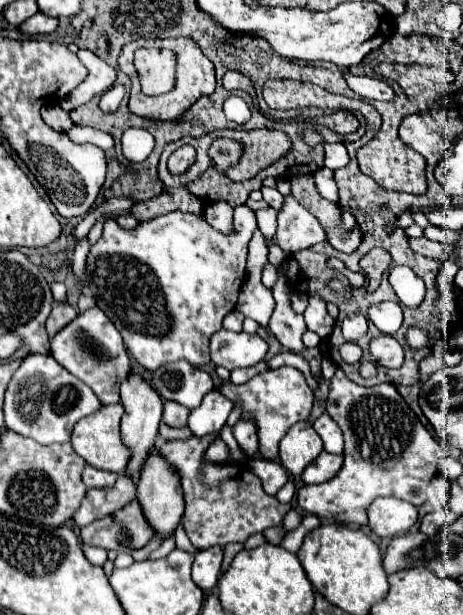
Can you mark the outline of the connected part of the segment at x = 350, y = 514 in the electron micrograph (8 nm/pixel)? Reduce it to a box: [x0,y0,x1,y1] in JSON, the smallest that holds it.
[297,368,447,526]

